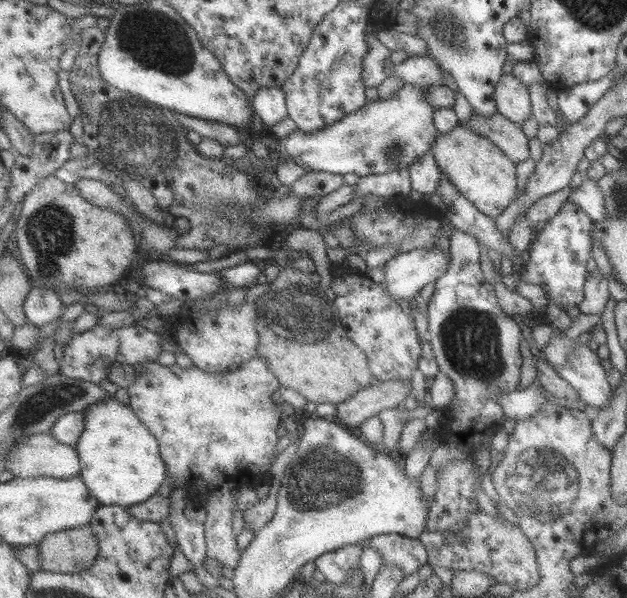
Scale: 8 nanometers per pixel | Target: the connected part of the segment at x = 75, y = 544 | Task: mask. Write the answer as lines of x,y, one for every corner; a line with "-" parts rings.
91,524
47,534
38,547
42,570
60,574
91,569
101,553
99,536

